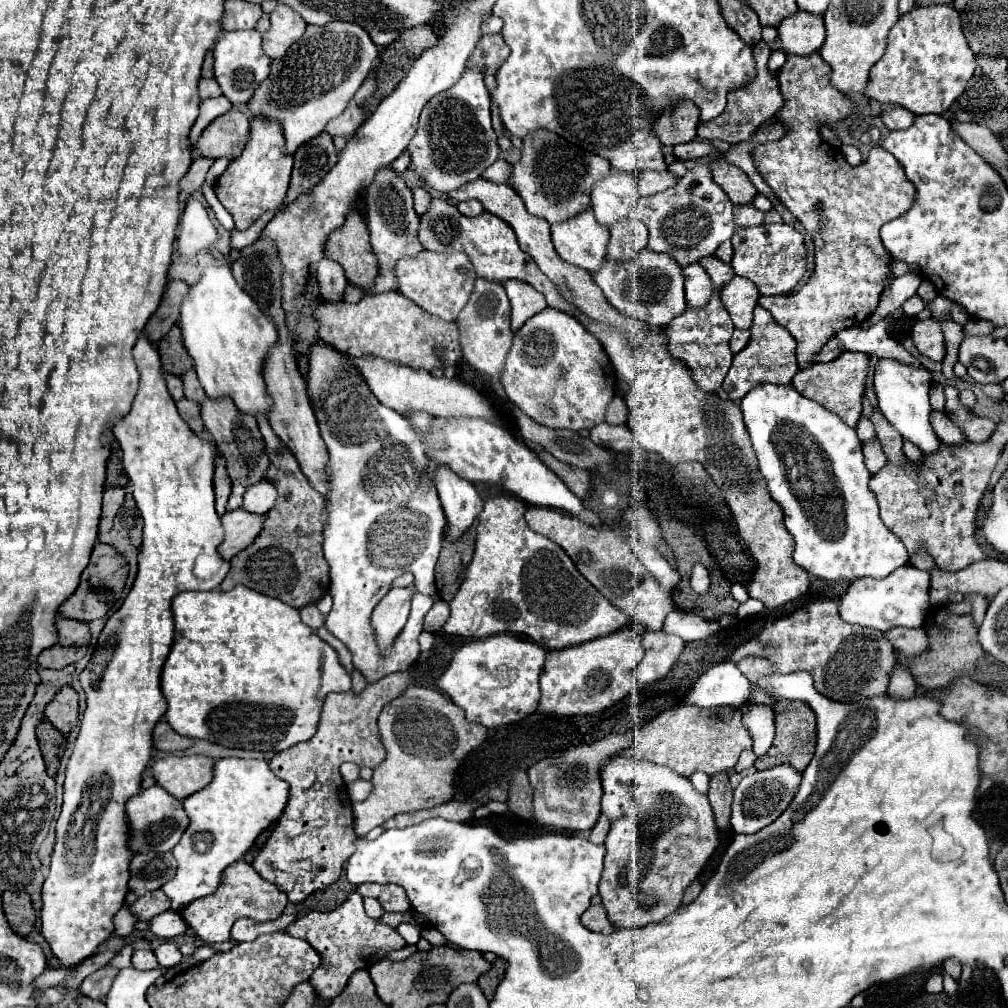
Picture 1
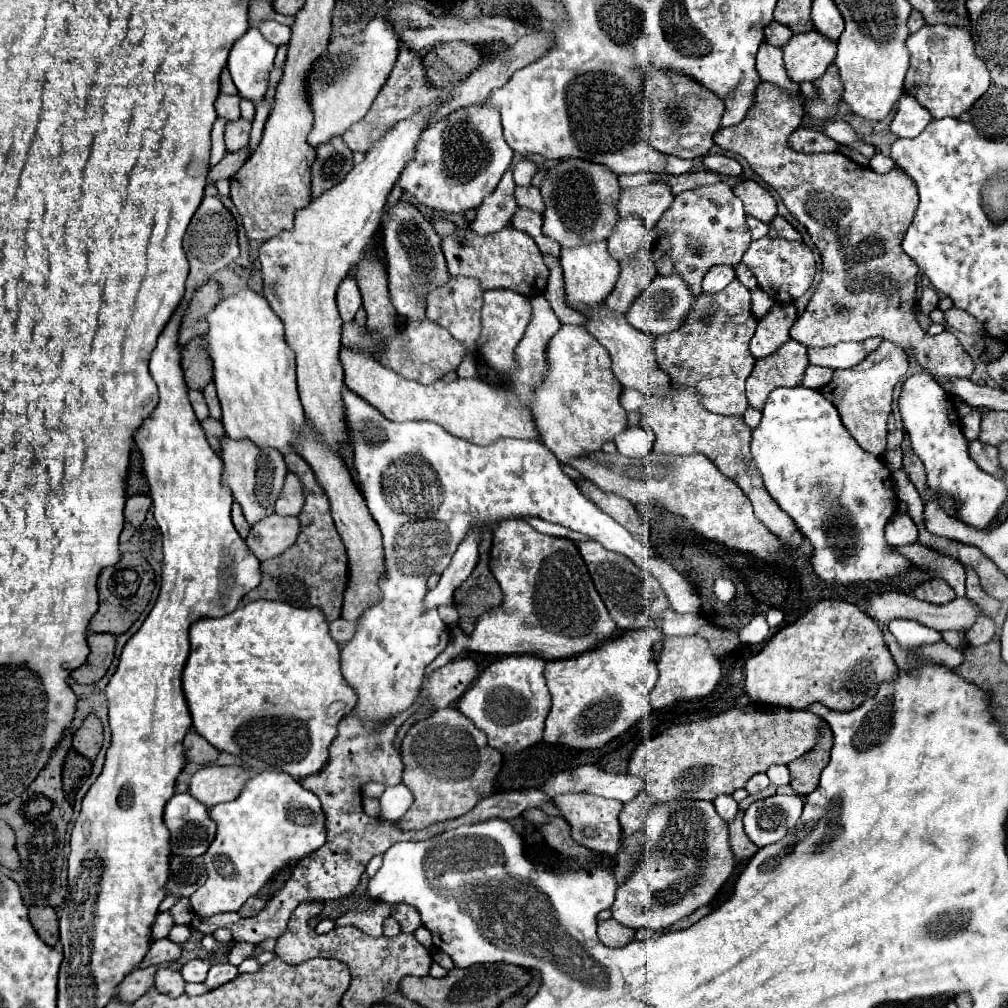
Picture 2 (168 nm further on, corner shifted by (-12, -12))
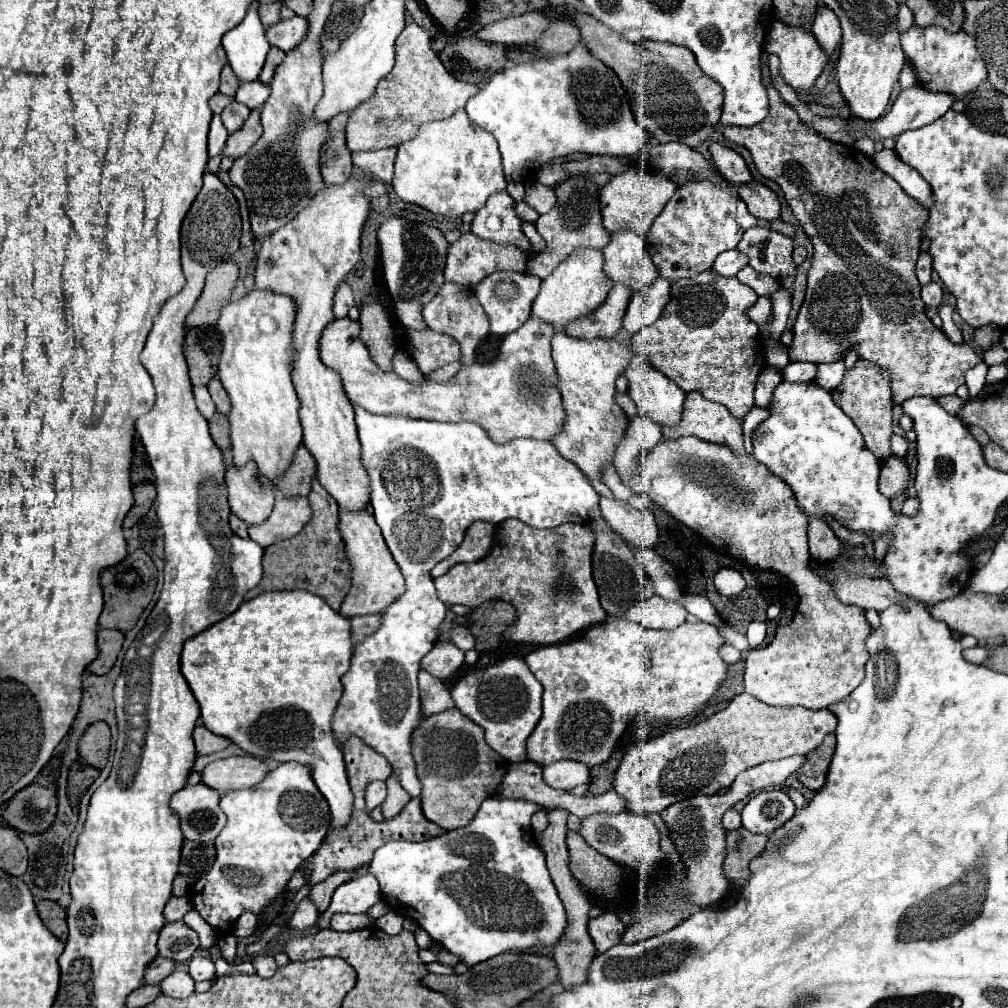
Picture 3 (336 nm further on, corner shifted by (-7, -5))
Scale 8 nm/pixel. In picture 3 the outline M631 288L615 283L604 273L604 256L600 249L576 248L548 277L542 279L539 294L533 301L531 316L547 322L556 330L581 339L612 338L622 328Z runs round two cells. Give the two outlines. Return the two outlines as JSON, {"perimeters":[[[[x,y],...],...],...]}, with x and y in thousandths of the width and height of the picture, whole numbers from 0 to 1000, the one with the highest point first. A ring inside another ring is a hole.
{"perimeters":[[[[571,246],[544,275],[538,277],[535,292],[529,299],[527,313],[558,327],[571,315],[583,313],[599,301],[608,279],[599,271],[599,254],[595,247]]],[[[610,281],[599,301],[583,313],[561,322],[559,329],[576,336],[607,335],[617,325],[617,317],[627,293],[629,290],[626,286]]]]}

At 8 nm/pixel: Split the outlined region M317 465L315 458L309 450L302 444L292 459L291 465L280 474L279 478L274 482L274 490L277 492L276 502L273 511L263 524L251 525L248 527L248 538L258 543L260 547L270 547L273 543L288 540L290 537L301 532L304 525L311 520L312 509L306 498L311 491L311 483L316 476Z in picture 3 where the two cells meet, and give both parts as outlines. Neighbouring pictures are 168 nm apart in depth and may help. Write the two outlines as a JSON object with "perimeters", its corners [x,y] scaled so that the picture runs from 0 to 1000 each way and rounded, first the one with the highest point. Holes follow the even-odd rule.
{"perimeters":[[[[300,440],[290,455],[289,461],[272,478],[275,491],[284,495],[304,493],[309,487],[309,479],[313,472],[313,454]]],[[[275,491],[268,513],[261,520],[246,523],[246,534],[258,543],[268,543],[298,529],[309,512],[310,505],[304,493],[284,495]]]]}

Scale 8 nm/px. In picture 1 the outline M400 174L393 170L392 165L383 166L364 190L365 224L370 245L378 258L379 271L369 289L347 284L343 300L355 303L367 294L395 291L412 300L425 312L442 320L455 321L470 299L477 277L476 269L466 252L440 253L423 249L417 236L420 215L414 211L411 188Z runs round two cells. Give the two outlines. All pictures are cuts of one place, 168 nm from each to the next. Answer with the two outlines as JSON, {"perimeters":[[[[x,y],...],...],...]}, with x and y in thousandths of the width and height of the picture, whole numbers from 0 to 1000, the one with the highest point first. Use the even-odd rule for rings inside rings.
{"perimeters":[[[[389,164],[380,165],[370,175],[368,183],[361,188],[362,192],[362,222],[366,231],[367,243],[375,256],[376,269],[370,283],[366,287],[350,282],[344,282],[340,298],[346,301],[356,300],[364,292],[377,292],[380,290],[393,289],[393,277],[390,264],[394,258],[400,255],[414,254],[420,244],[417,243],[414,231],[417,222],[417,213],[411,209],[410,193],[397,175],[392,171]]],[[[419,247],[414,254],[394,258],[390,271],[393,277],[392,290],[409,298],[410,302],[417,304],[422,310],[442,318],[451,318],[456,308],[460,307],[473,275],[470,262],[462,250],[437,251],[423,247]]]]}

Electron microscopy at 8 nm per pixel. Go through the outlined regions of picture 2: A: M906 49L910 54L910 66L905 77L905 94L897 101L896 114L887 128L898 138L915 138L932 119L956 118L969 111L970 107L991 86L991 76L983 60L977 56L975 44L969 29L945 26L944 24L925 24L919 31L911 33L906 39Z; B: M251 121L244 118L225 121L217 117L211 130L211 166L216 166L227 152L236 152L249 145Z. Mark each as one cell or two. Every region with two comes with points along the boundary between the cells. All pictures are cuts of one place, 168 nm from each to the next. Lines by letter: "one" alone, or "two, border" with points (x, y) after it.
A: two, border (905, 93), (915, 97), (933, 118)
B: two, border (226, 122), (224, 124), (224, 145), (227, 151)

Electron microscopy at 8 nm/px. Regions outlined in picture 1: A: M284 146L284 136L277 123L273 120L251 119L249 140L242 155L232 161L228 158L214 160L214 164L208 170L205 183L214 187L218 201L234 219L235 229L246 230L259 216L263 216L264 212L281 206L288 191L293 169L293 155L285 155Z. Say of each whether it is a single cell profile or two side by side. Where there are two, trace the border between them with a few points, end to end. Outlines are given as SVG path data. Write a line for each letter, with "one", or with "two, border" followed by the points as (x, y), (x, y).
A: two, border (230, 161), (217, 178), (214, 187)

